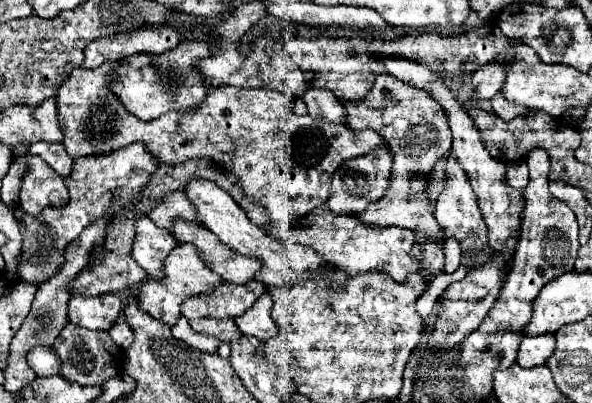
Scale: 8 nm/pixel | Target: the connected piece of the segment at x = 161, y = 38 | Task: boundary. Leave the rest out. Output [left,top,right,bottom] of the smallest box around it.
[81,26,181,70]

